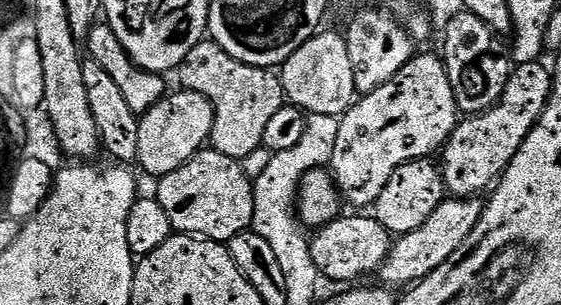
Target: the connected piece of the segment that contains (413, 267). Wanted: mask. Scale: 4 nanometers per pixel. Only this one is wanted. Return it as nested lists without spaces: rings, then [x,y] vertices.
[[[448,198],[438,205],[437,210],[426,219],[425,223],[417,230],[407,232],[399,237],[391,250],[389,258],[380,269],[381,283],[391,289],[405,289],[413,286],[420,280],[425,280],[440,265],[448,262],[456,250],[467,240],[468,234],[475,229],[482,213],[485,211],[485,203],[478,198]]]

